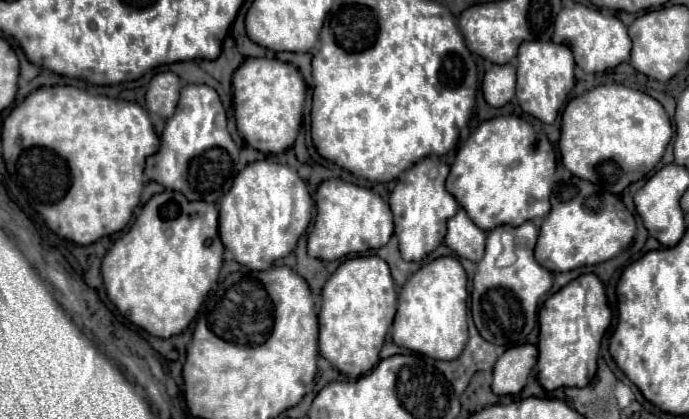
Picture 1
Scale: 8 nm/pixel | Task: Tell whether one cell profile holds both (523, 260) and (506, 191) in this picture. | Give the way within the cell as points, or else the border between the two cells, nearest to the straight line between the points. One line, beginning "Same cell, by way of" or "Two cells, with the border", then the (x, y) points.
Two cells, with the border (487, 232), (502, 225), (520, 226), (522, 223), (528, 221), (537, 222)

